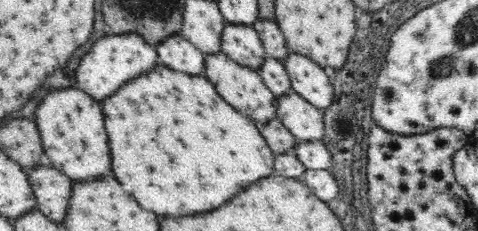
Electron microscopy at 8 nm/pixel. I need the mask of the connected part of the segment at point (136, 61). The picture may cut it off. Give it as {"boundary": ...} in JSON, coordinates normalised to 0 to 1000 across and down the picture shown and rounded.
{"boundary":[[[293,143],[211,160],[195,186],[186,229],[178,229],[174,255],[165,264],[165,290],[157,307],[157,351],[161,351],[157,377],[186,403],[199,429],[220,429],[270,342],[282,342],[303,307],[312,307],[316,290],[324,290],[333,273],[328,255],[324,199],[305,182]]]}

